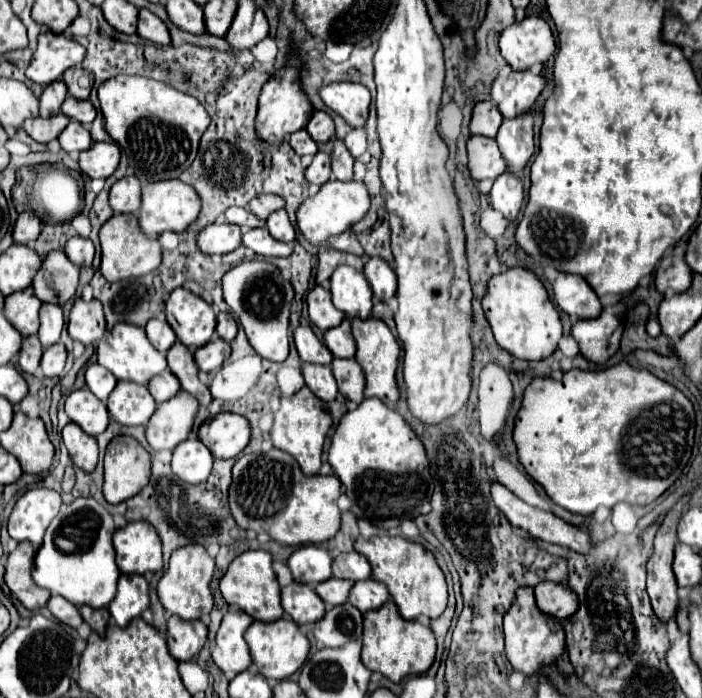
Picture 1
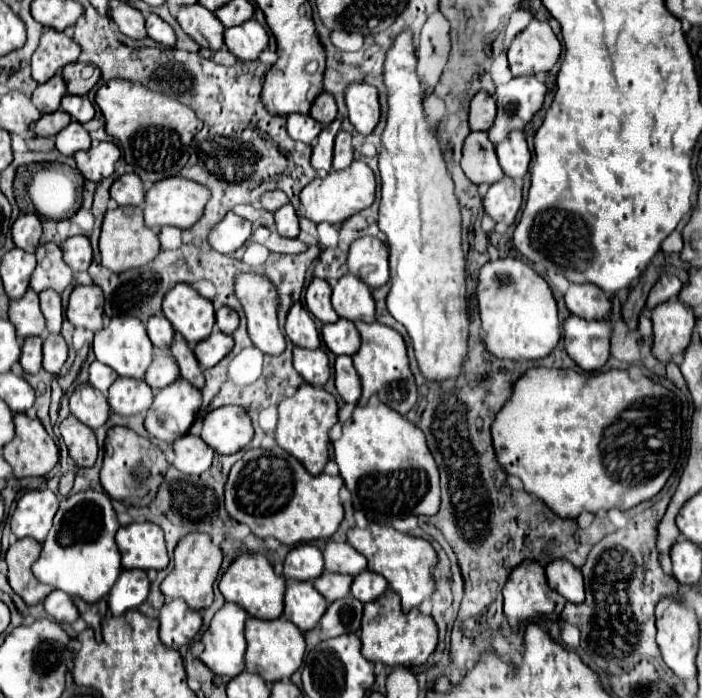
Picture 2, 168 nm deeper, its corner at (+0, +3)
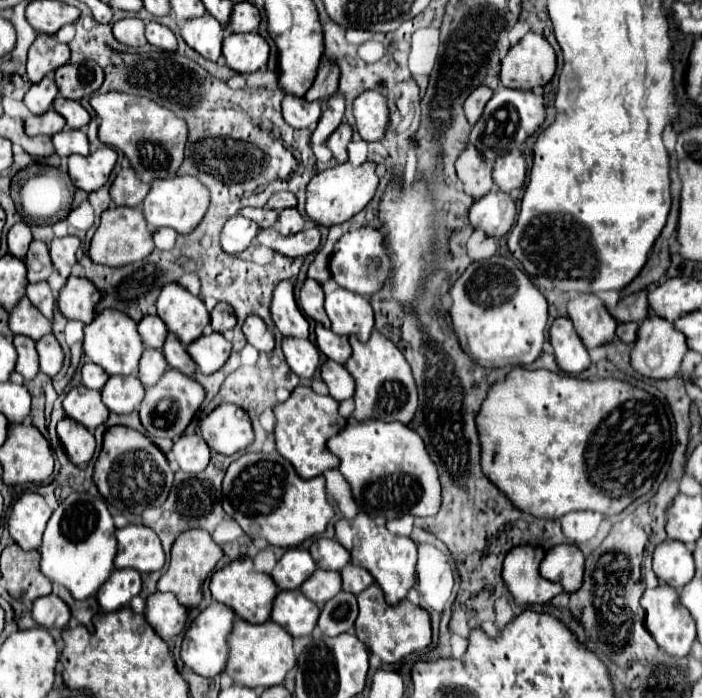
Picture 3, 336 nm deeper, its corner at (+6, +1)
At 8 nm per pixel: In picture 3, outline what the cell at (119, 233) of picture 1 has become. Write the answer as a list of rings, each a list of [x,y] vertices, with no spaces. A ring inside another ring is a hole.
[[[111,207],[103,211],[101,215],[101,225],[97,227],[91,247],[89,247],[89,257],[95,263],[107,265],[107,267],[121,267],[129,265],[135,261],[145,259],[153,251],[153,233],[149,231],[143,211],[137,207]]]

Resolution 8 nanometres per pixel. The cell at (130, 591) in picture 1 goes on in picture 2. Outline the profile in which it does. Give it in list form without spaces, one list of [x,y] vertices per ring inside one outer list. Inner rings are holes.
[[[143,569],[121,571],[113,593],[109,593],[109,609],[115,617],[121,617],[129,609],[137,609],[149,595],[149,579]]]

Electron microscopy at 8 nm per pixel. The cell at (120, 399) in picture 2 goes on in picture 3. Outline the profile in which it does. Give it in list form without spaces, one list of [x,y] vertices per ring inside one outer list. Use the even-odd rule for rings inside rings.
[[[113,375],[105,383],[105,387],[101,389],[101,395],[103,395],[103,403],[107,405],[109,411],[131,413],[143,401],[145,391],[143,391],[143,385],[137,377],[133,377],[133,375],[127,375],[127,377]]]

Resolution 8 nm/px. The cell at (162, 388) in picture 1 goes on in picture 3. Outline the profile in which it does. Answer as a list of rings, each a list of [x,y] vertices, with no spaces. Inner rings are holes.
[[[147,347],[141,355],[139,361],[139,381],[145,387],[151,387],[157,383],[157,379],[163,375],[163,371],[167,369],[167,361],[163,359],[163,353],[159,349],[151,349]]]

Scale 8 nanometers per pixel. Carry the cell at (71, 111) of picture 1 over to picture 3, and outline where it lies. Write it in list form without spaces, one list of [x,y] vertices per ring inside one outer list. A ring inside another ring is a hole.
[[[57,97],[53,103],[53,109],[65,117],[69,129],[81,129],[91,121],[91,115],[79,101],[71,101],[71,99],[67,101],[63,97]]]

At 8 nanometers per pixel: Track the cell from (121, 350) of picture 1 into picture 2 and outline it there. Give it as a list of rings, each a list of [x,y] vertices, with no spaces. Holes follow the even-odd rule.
[[[113,317],[103,331],[95,333],[93,351],[97,361],[115,369],[121,377],[143,379],[147,367],[153,363],[153,343],[147,337],[145,325],[137,321],[137,317]]]

